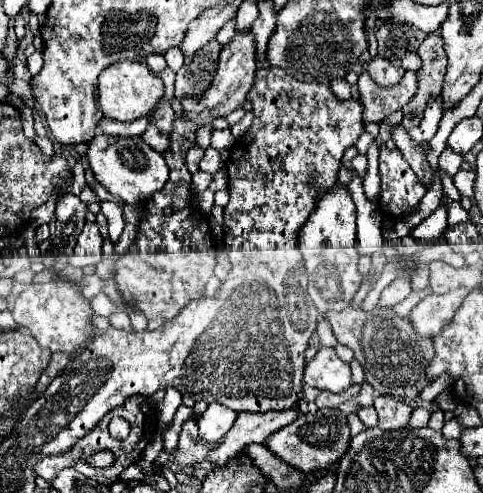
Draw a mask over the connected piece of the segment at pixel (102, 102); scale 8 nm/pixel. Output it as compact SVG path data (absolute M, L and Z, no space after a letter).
M123 60L103 70L99 76L99 108L107 118L119 122L131 122L143 118L153 112L153 108L161 98L163 98L163 82L143 62Z

